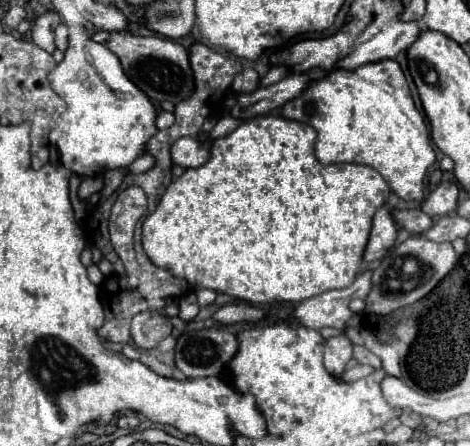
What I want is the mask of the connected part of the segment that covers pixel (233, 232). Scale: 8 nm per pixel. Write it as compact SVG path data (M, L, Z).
M255 116L251 120L241 122L231 134L217 138L211 142L211 158L199 166L199 168L189 168L181 178L171 182L161 196L157 208L153 214L149 214L143 222L143 250L151 258L151 262L159 268L165 268L173 272L177 278L185 278L189 284L199 286L199 288L211 288L217 292L225 292L236 300L245 301L252 304L267 305L274 302L284 302L296 304L301 300L307 300L311 296L323 294L333 288L345 288L349 286L355 276L359 274L363 266L363 250L369 238L371 230L371 218L381 208L391 192L389 184L383 180L383 176L373 170L371 166L363 164L321 164L315 154L313 154L313 144L315 144L317 132L303 122L295 120L285 120L281 116Z

